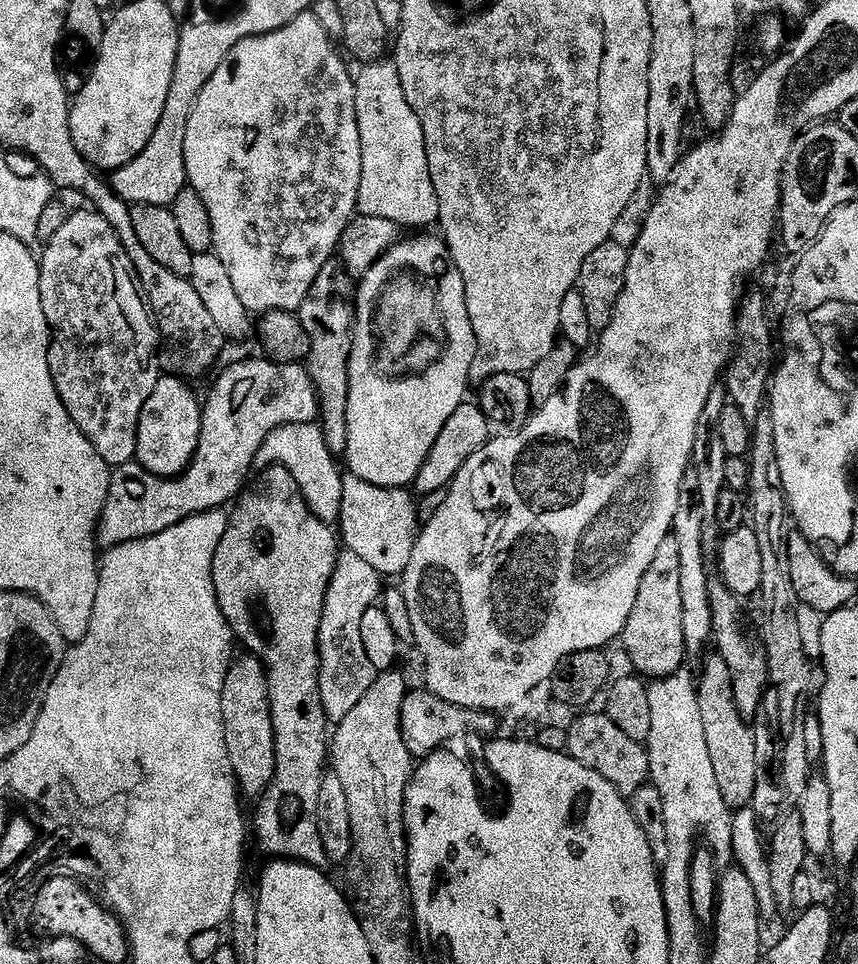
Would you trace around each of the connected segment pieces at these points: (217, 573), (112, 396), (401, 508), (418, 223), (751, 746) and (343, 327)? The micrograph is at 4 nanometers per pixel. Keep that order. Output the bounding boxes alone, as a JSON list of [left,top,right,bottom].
[[212,467,338,866],[39,211,162,466],[338,475,418,577],[355,62,440,230],[696,654,757,810],[298,258,358,442]]

